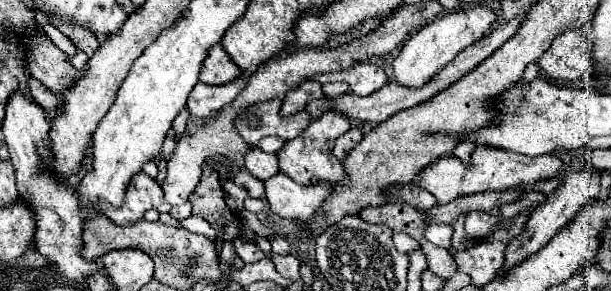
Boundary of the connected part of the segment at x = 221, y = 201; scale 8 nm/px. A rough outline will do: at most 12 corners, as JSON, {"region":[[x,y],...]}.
{"region":[[203,169],[189,201],[199,217],[223,229],[223,241],[241,233],[239,217],[225,203],[219,173]]}

